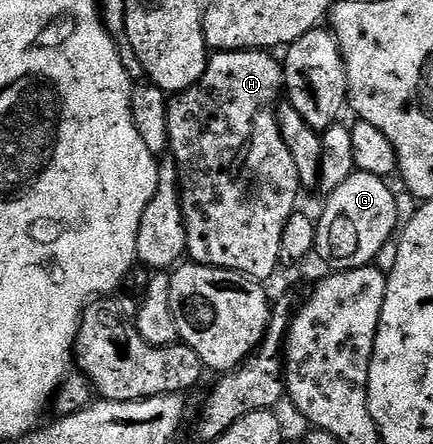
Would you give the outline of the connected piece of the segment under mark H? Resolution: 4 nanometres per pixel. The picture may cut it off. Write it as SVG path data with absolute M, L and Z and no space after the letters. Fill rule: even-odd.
M266 50L214 52L203 76L168 103L169 151L178 159L181 206L187 228L189 259L209 268L227 268L263 282L280 265L284 222L299 207L296 162L284 146L276 105L284 88L284 68Z

